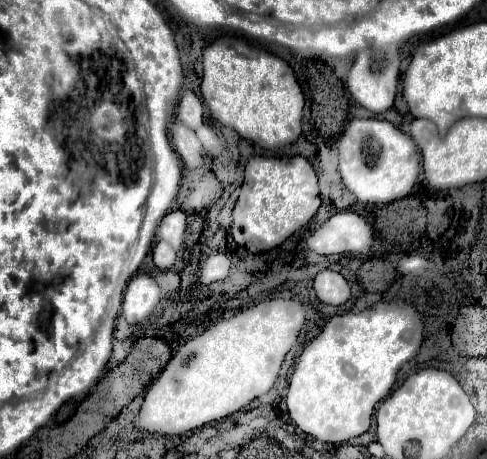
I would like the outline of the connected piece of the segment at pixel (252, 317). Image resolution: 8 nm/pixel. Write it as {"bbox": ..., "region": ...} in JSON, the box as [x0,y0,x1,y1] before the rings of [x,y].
{"bbox":[135,300,305,436],"region":[[[263,300],[251,308],[237,312],[229,320],[219,320],[217,324],[209,326],[203,334],[185,342],[167,362],[159,378],[151,382],[145,390],[143,404],[135,414],[135,428],[141,432],[157,434],[157,436],[183,436],[203,424],[221,420],[231,416],[233,412],[249,408],[249,404],[271,390],[281,370],[285,354],[291,350],[293,342],[299,336],[299,330],[305,324],[305,312],[299,302],[293,300]]]}

